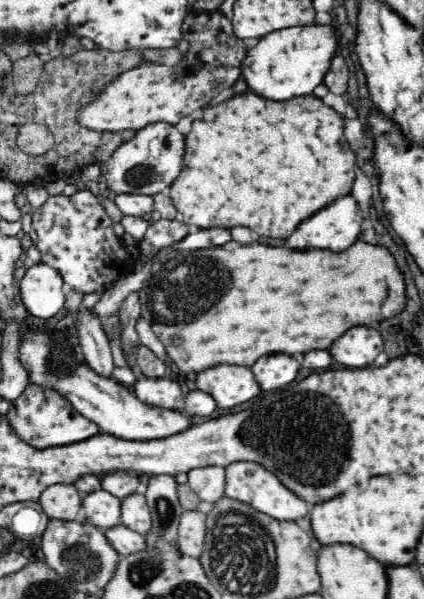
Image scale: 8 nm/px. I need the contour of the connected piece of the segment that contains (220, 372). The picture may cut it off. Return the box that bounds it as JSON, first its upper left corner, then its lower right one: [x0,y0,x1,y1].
[196,366,261,408]

